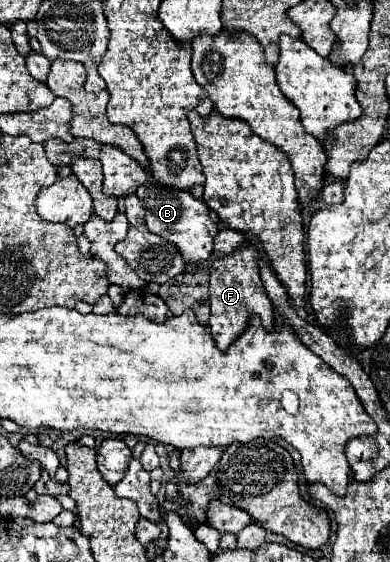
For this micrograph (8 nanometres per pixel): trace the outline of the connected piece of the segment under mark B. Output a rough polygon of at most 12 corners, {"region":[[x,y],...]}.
{"region":[[152,177],[138,187],[146,227],[186,263],[214,251],[204,201]]}

